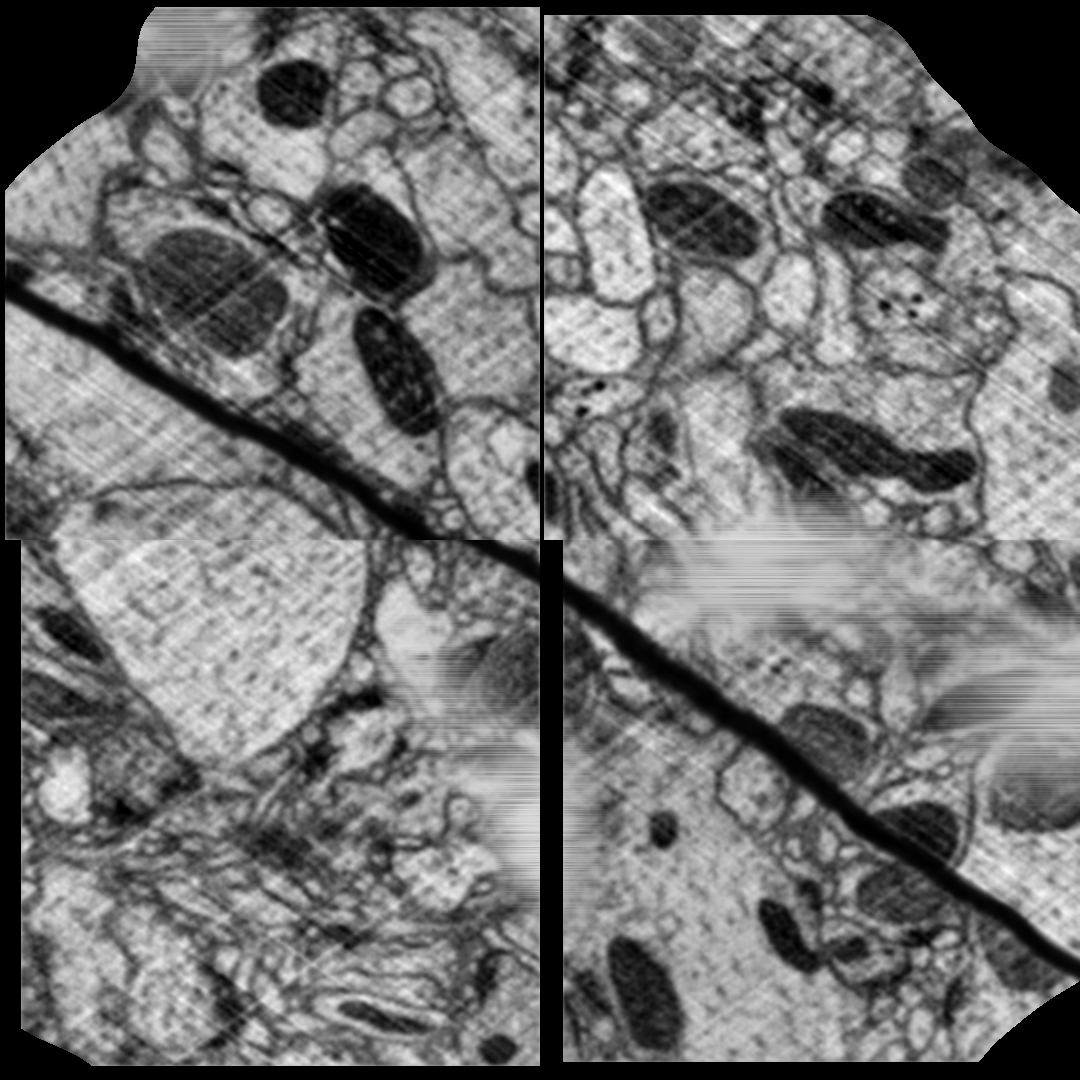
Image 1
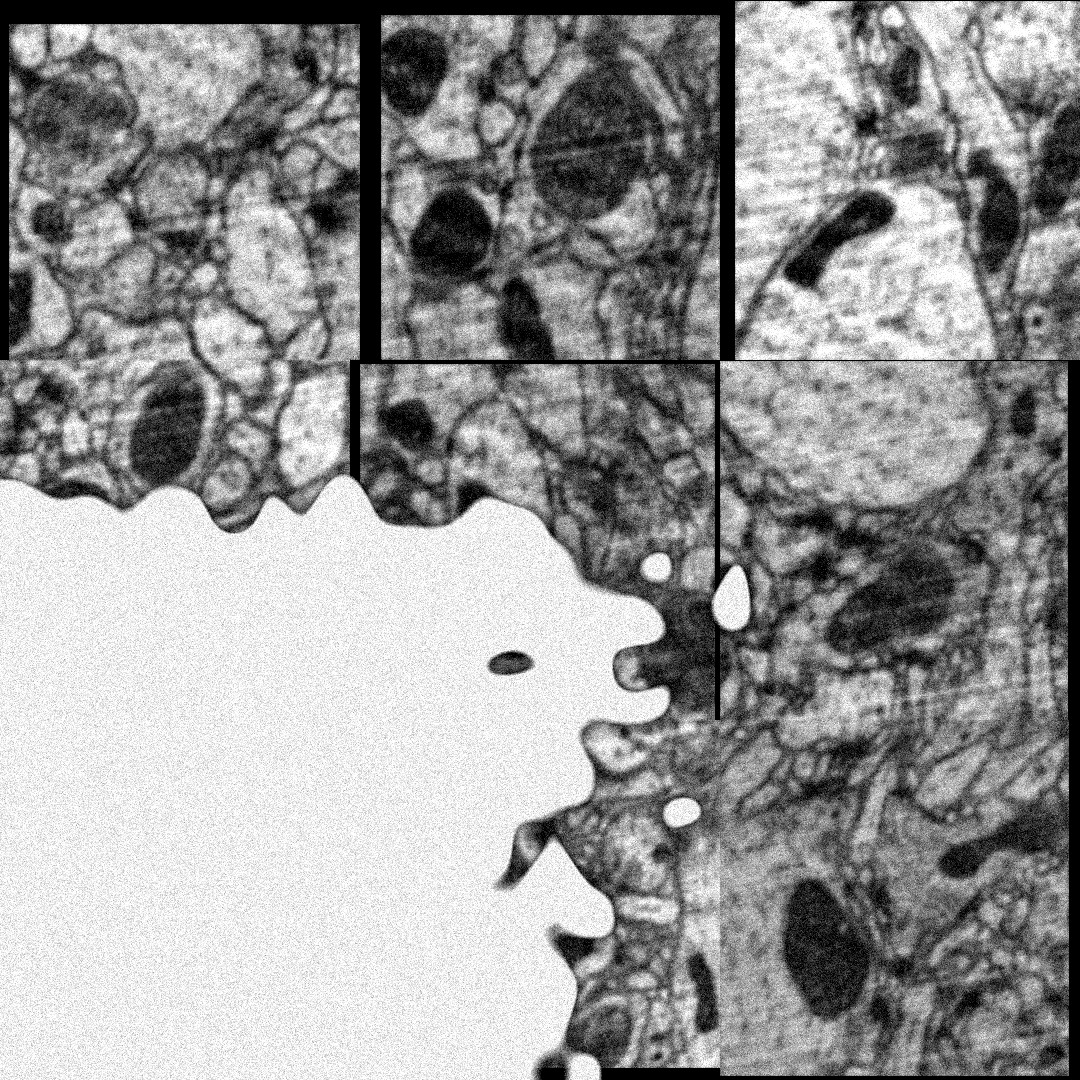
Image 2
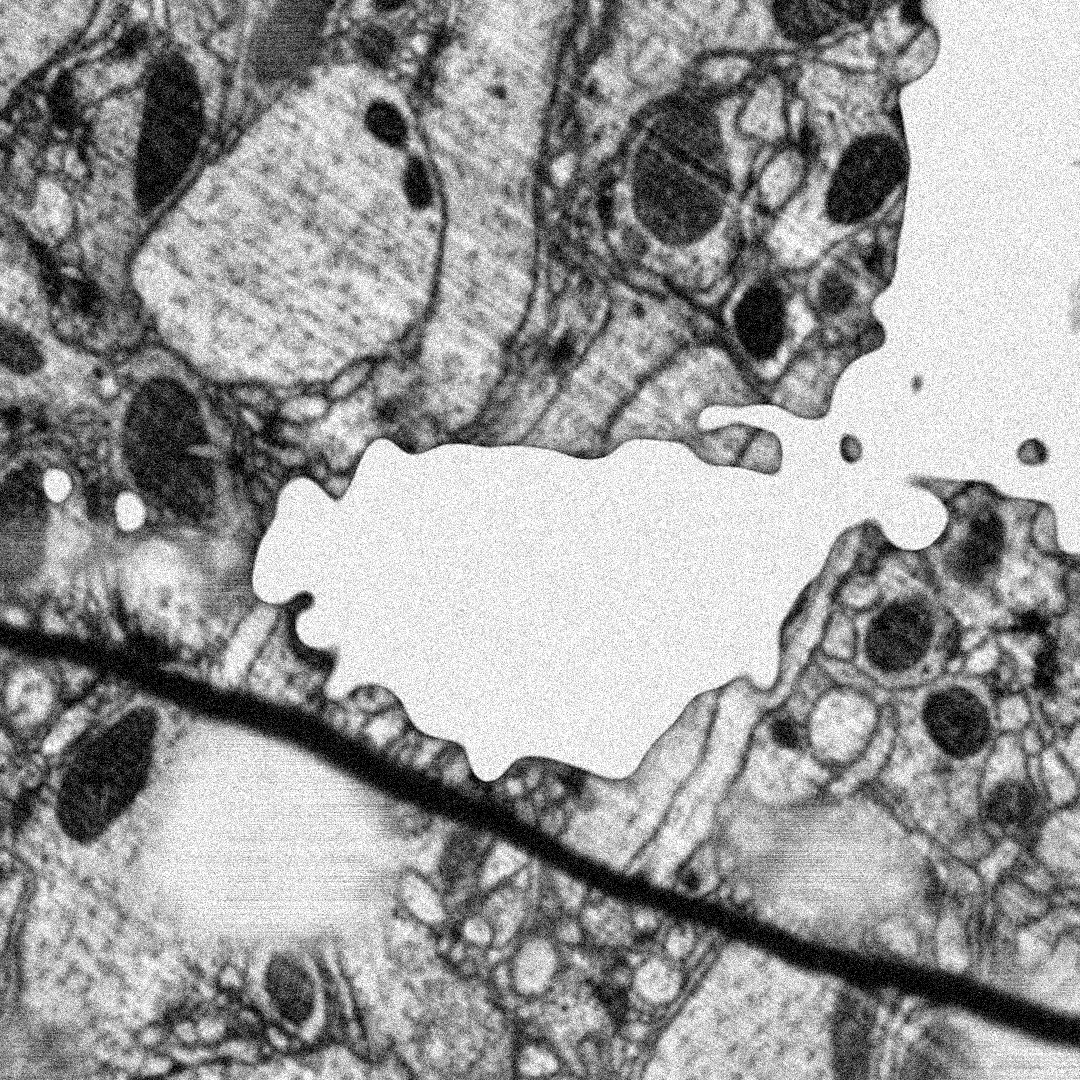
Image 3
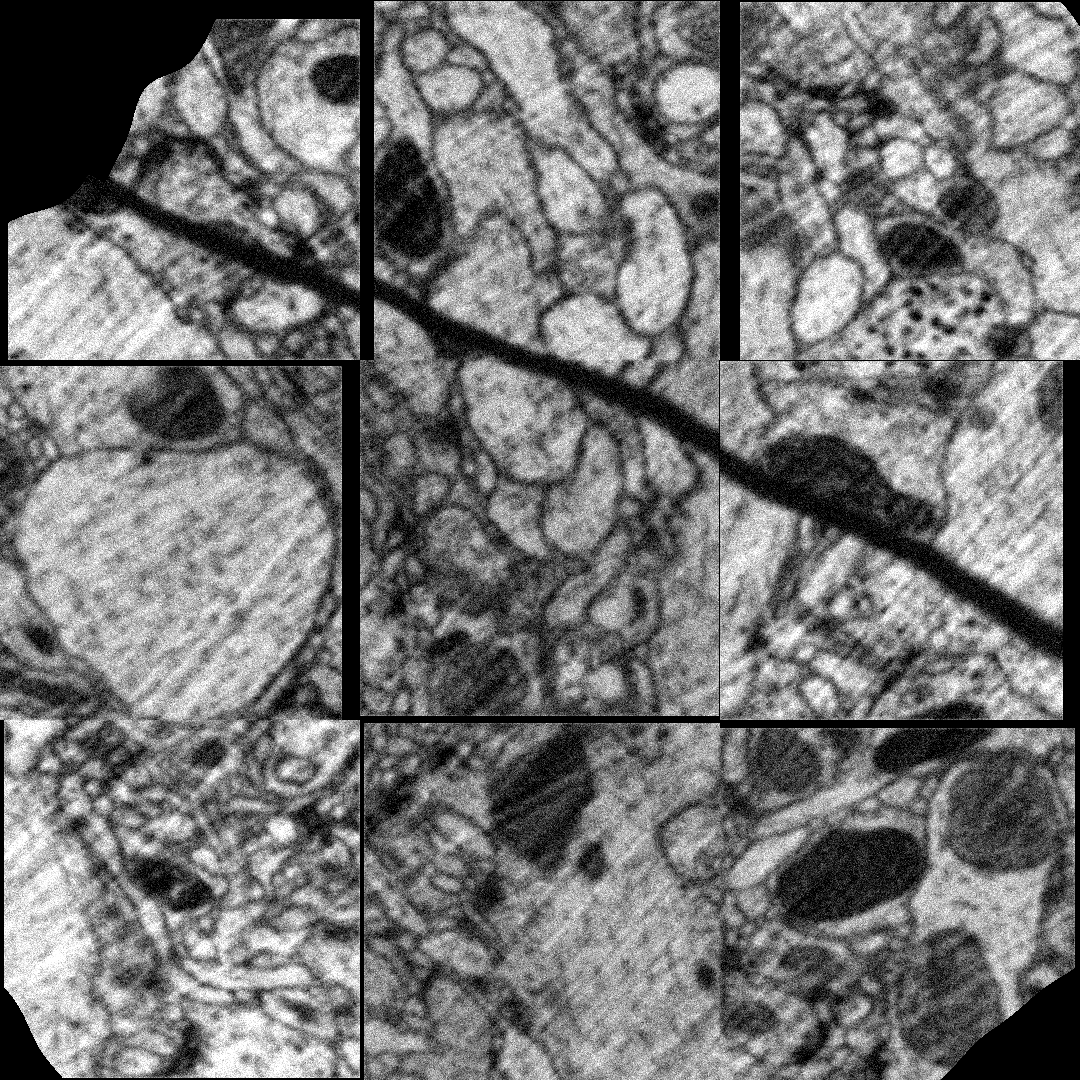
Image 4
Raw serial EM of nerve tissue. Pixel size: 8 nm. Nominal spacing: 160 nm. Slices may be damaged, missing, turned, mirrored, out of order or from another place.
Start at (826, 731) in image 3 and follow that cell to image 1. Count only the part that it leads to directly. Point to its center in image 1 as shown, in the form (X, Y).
(790, 295)

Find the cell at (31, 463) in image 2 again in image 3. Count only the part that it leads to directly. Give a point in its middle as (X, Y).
(1014, 713)

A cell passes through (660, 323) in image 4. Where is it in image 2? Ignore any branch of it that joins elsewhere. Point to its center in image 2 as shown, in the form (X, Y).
(233, 351)

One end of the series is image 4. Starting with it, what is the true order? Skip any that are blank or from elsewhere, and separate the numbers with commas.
4, 1, 2, 3

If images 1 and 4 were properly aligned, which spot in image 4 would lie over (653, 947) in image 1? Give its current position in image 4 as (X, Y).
(581, 986)

